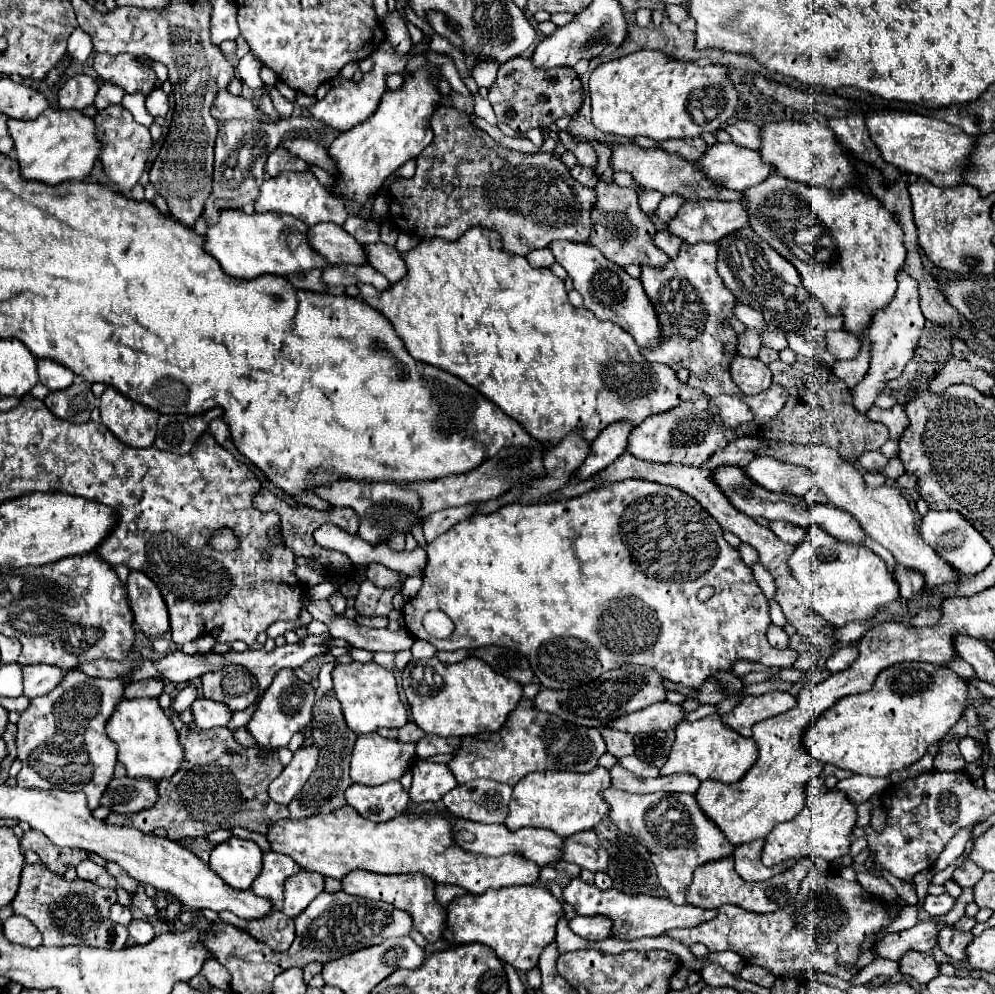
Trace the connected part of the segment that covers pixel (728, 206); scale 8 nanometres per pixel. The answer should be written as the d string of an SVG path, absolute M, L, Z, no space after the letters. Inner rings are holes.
M703 199L703 201L685 201L679 213L671 219L667 225L669 231L677 237L681 237L685 243L717 243L721 237L741 229L749 227L749 217L747 217L747 205L743 205L743 199L739 201L715 201L715 199Z

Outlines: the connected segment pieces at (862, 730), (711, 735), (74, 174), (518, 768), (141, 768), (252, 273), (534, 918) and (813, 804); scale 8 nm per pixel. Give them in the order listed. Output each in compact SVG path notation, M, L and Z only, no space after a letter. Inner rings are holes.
M899 663L883 669L875 679L875 685L859 695L847 695L817 717L803 735L805 749L819 759L819 763L831 763L839 769L847 769L857 775L889 777L893 771L907 769L919 761L929 747L937 745L949 729L959 721L965 709L967 683L951 669L931 663Z
M711 715L705 719L693 721L693 723L683 721L677 725L675 733L677 733L677 737L675 737L675 743L667 757L667 763L659 769L661 775L689 773L701 781L717 779L723 783L731 783L731 781L739 781L757 759L755 741L741 737L731 727L725 727L719 715Z
M49 107L37 119L9 119L7 125L15 141L21 177L43 181L45 185L59 185L63 181L85 181L99 161L99 153L103 149L103 145L99 145L95 121L83 111L63 111Z
M523 697L507 717L505 729L491 733L489 739L477 739L477 737L461 739L461 747L453 753L453 759L449 761L449 769L459 785L477 777L515 785L531 771L589 773L597 765L597 759L605 753L605 741L599 729L567 725L557 715L535 711L533 707L535 701Z
M123 699L117 707L107 723L107 735L119 747L117 759L127 769L127 777L147 777L155 783L173 777L183 763L185 749L177 741L177 731L157 699Z
M239 209L221 211L219 223L211 225L205 233L207 243L205 251L211 253L223 271L231 277L255 279L261 275L281 275L289 277L293 273L311 271L315 267L327 267L323 257L315 257L311 249L307 249L307 225L295 217L287 217L283 213L253 213L247 215Z
M509 885L503 889L487 889L483 895L461 895L455 897L447 905L447 917L445 917L445 929L443 929L443 939L451 945L461 945L461 943L483 943L491 949L495 949L497 957L503 963L509 963L517 971L529 971L537 967L541 951L555 939L555 925L559 915L563 913L561 903L545 889L539 885Z
M811 777L805 791L805 807L803 811L787 821L777 825L769 837L765 839L765 847L761 853L763 865L771 867L783 863L785 859L801 859L801 857L821 857L821 859L837 859L849 853L851 831L857 821L857 807L841 793L839 789L827 789L823 777Z

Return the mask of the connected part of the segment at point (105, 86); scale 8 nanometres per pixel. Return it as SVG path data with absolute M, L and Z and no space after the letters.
M101 83L101 85L99 85L99 93L97 93L93 105L95 105L97 109L103 109L103 107L107 107L107 105L121 103L121 99L123 99L123 89L119 89L119 87L113 85L113 83Z

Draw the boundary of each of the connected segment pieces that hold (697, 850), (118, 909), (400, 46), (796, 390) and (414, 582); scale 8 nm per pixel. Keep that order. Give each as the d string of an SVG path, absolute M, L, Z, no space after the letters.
M607 787L601 797L609 803L609 813L615 825L623 833L631 833L633 837L641 837L645 847L651 853L651 861L657 869L657 877L661 887L669 893L669 899L675 905L685 905L685 891L691 883L693 871L713 859L721 859L733 853L725 835L711 825L711 821L699 809L695 795L677 795L677 793L653 793L653 795L637 795L627 793L623 789Z
M115 903L115 905L111 907L111 919L113 919L113 921L115 921L117 925L123 925L123 927L129 927L129 923L131 923L133 915L131 915L129 907L123 907L123 905Z
M397 11L385 17L383 27L385 27L385 33L387 33L387 41L393 45L393 49L395 49L399 55L405 55L407 51L413 49L413 43L411 43L411 35L409 35L409 31L407 31L407 25L405 25L405 21L399 17Z
M779 359L769 363L769 369L773 383L785 387L787 391L787 403L783 411L779 411L777 417L761 427L761 433L769 439L789 443L823 443L836 449L845 460L857 457L863 451L877 451L881 443L889 439L889 431L883 423L871 421L851 405L849 387L833 371L819 369L815 373L803 373Z
M407 577L405 579L405 583L403 583L403 589L401 589L401 593L403 593L403 597L405 599L411 599L411 597L415 597L417 595L417 591L419 591L419 587L421 587L421 577Z

